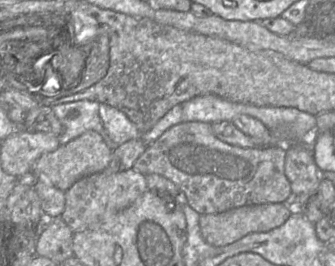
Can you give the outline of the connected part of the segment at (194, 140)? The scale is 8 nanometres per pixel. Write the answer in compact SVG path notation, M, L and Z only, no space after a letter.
M182 122L148 145L133 169L143 175L159 174L172 181L199 215L218 214L242 206L283 203L292 193L284 172L289 146L237 147L219 140L209 123Z

